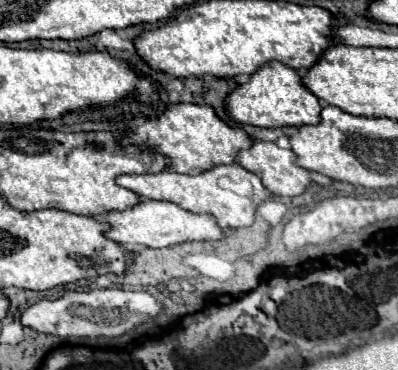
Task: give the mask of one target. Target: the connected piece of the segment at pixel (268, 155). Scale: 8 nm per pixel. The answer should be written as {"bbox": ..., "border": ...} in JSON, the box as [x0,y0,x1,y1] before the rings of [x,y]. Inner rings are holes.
{"bbox":[236,140,310,196],"border":[[[262,140],[252,142],[250,148],[240,150],[236,154],[236,162],[242,168],[248,168],[256,176],[260,176],[262,184],[266,186],[266,190],[270,194],[276,194],[276,196],[298,196],[310,184],[310,172],[294,164],[294,152],[292,150],[282,150],[274,142],[262,142]]]}

